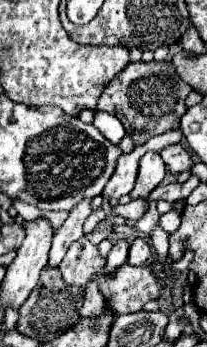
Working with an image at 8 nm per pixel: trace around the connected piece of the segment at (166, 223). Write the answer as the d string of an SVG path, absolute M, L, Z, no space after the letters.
M171 210L168 213L160 216L160 226L168 233L173 233L181 224L180 213Z

